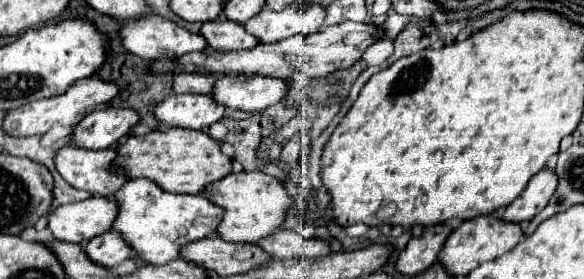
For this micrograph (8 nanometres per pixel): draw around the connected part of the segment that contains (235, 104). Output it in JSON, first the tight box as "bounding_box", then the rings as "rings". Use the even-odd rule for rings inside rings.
{"bounding_box":[210,76,288,112],"rings":[[[220,76],[210,92],[212,100],[232,110],[260,112],[276,104],[288,92],[288,84],[268,76]]]}

